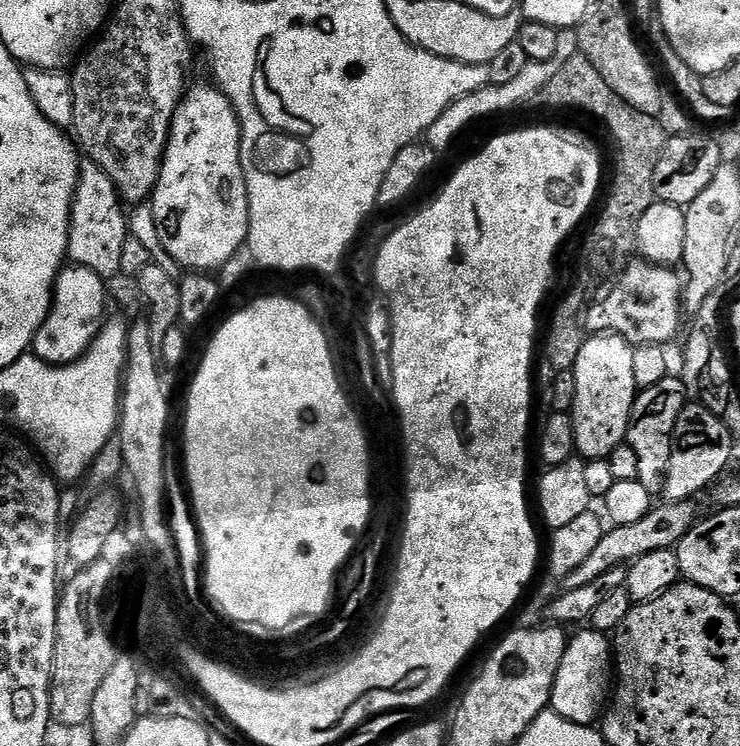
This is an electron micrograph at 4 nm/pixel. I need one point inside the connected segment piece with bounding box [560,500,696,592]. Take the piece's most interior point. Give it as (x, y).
(664, 526)

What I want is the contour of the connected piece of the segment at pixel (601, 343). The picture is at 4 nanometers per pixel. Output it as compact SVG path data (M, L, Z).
M613 332L587 337L574 369L578 394L570 413L576 439L576 452L585 461L606 460L608 455L628 439L628 423L638 395L634 382L634 346Z

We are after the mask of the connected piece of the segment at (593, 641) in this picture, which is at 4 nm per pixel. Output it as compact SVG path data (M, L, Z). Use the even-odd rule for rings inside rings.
M587 631L578 633L576 637L573 635L569 639L566 654L562 654L562 666L558 666L558 678L554 678L550 708L570 722L592 726L601 719L602 709L610 696L614 648L605 633Z

